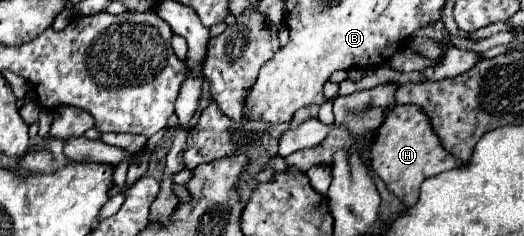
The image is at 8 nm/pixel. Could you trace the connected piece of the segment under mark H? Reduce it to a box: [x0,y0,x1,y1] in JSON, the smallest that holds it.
[370,105,464,209]

